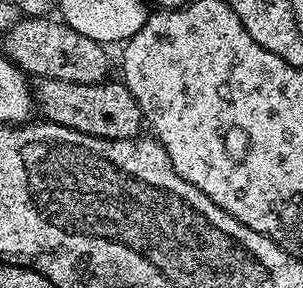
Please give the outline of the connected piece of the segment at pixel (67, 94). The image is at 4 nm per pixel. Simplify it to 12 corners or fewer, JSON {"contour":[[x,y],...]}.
{"contour":[[42,77],[48,123],[108,140],[140,135],[143,117],[122,81]]}

